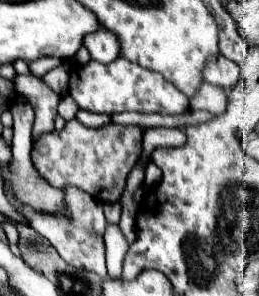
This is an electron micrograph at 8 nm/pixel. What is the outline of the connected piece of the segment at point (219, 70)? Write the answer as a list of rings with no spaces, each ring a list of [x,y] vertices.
[[[217,53],[207,59],[207,65],[203,69],[203,83],[211,83],[217,87],[229,89],[229,87],[233,87],[233,83],[237,83],[239,71],[241,71],[241,67],[237,67],[237,63],[223,57],[221,53]]]

